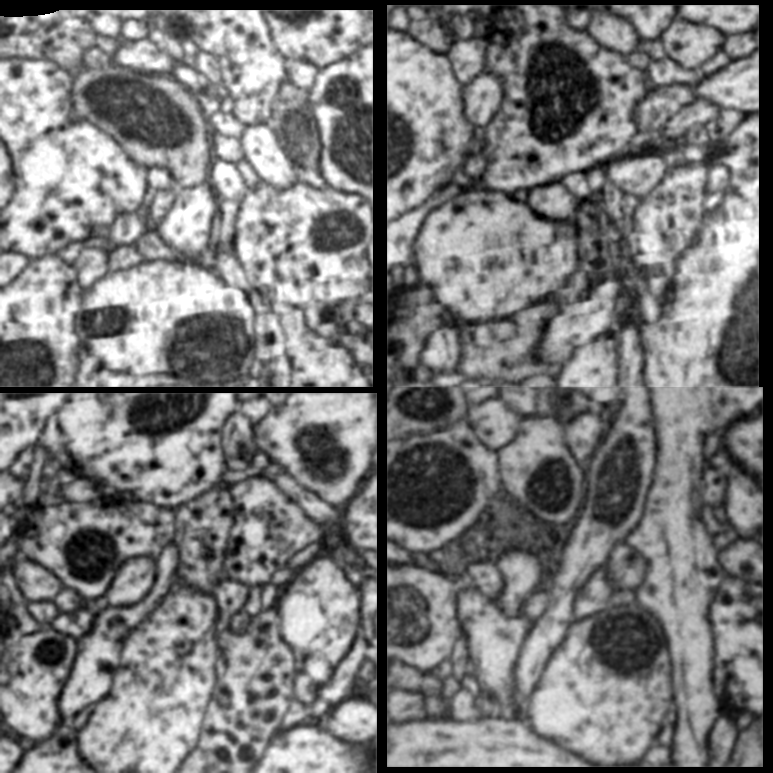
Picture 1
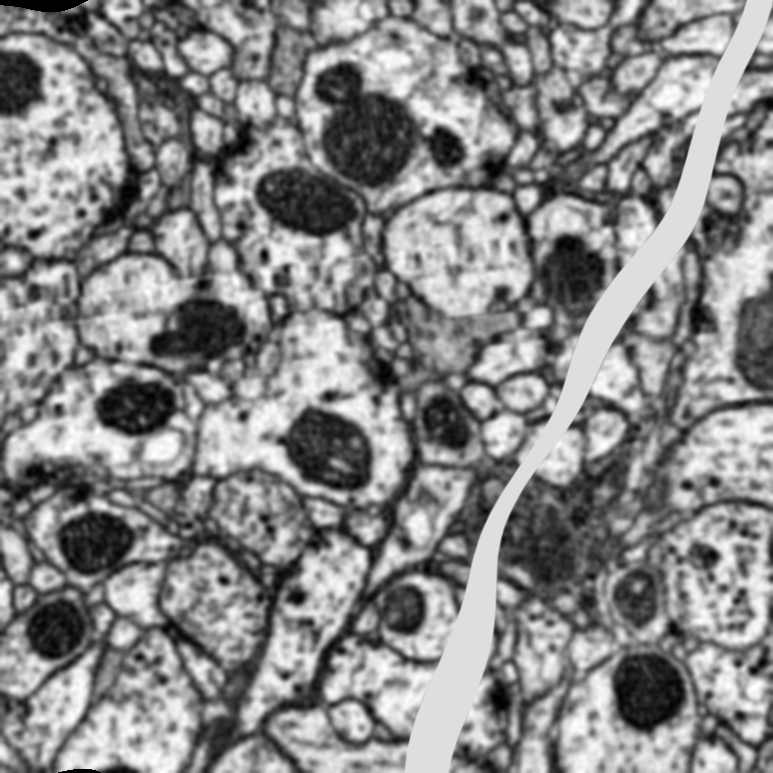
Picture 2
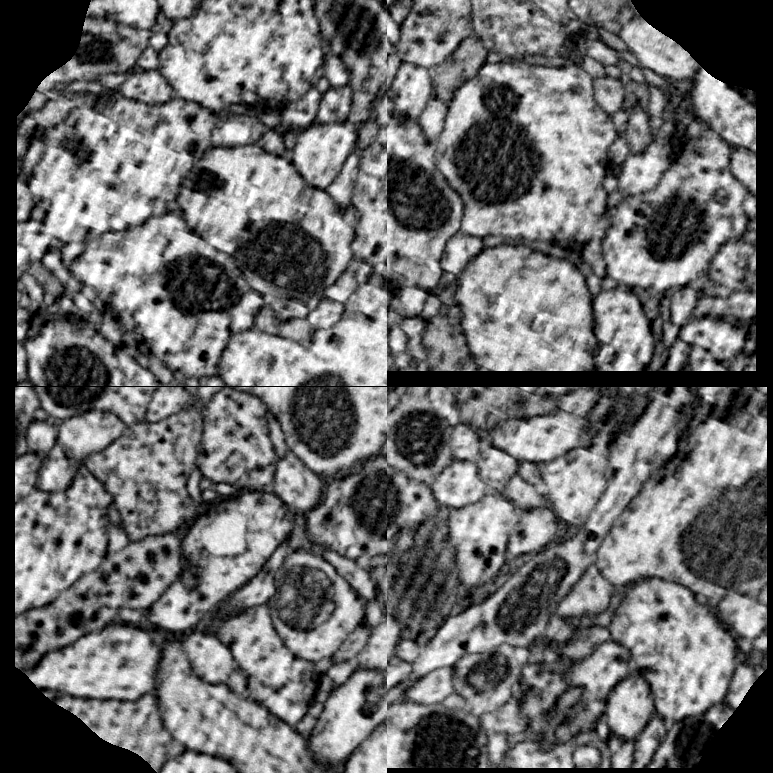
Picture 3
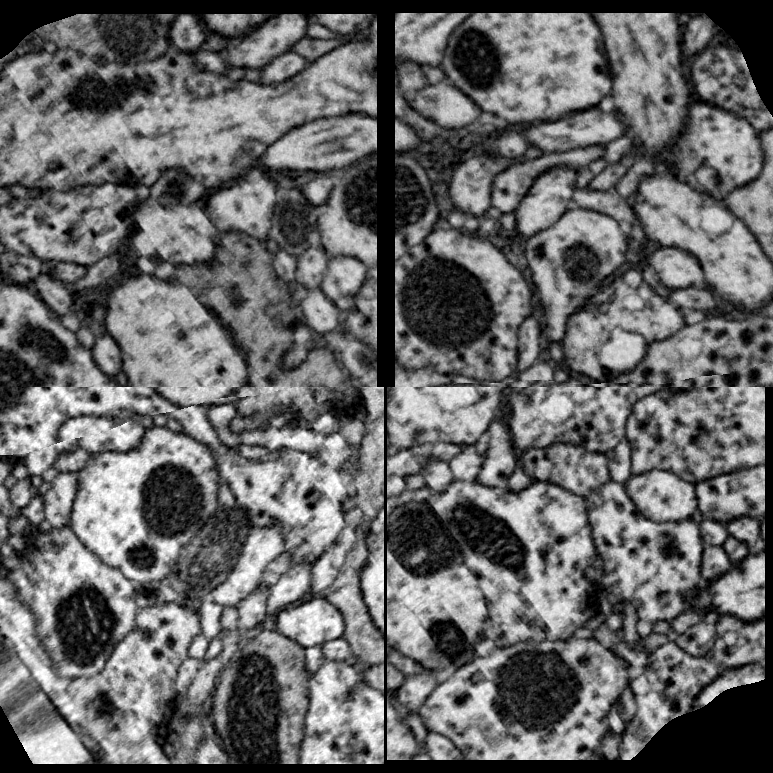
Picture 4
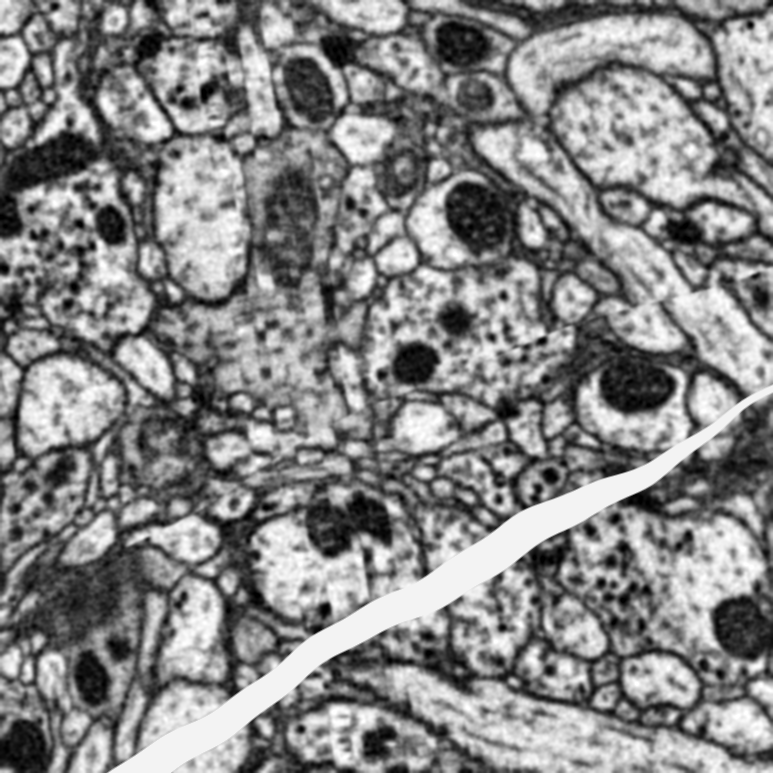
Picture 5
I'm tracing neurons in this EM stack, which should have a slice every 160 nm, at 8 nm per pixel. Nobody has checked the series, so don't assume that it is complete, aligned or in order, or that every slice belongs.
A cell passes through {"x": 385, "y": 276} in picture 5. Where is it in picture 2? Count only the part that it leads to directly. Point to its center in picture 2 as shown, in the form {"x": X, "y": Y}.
{"x": 502, "y": 435}

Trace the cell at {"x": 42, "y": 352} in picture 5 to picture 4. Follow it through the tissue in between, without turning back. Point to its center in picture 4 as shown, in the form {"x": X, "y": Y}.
{"x": 57, "y": 503}

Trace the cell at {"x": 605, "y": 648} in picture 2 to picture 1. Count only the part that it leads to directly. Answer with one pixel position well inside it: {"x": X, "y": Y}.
{"x": 594, "y": 598}

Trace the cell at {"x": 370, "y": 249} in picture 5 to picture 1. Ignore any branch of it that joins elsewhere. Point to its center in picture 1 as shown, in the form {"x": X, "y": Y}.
{"x": 520, "y": 395}

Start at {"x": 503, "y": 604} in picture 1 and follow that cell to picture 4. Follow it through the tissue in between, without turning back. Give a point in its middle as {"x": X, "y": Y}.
{"x": 471, "y": 186}

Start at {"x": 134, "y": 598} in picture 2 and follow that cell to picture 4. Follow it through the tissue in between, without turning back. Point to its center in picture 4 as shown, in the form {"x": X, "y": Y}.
{"x": 661, "y": 494}

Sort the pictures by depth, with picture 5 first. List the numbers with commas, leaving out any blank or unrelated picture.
5, 4, 1, 3, 2

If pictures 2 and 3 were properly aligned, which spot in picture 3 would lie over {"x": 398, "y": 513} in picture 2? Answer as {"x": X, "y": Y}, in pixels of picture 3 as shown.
{"x": 348, "y": 505}

